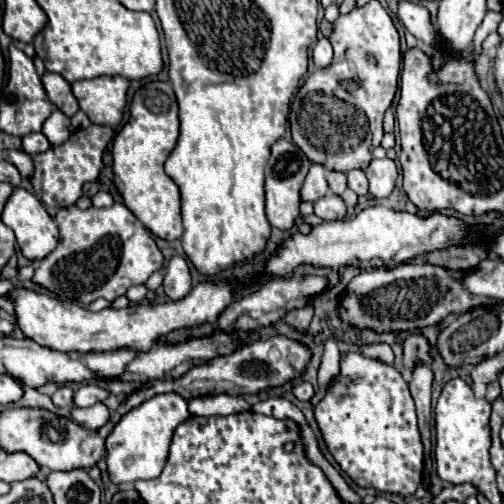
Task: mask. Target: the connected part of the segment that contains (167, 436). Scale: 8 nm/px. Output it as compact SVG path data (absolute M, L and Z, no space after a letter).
M178 393L154 395L152 399L128 411L112 429L112 433L106 437L104 459L106 459L106 471L108 471L110 481L120 485L120 483L134 483L138 479L158 477L168 457L172 433L188 417L190 417L188 405Z

